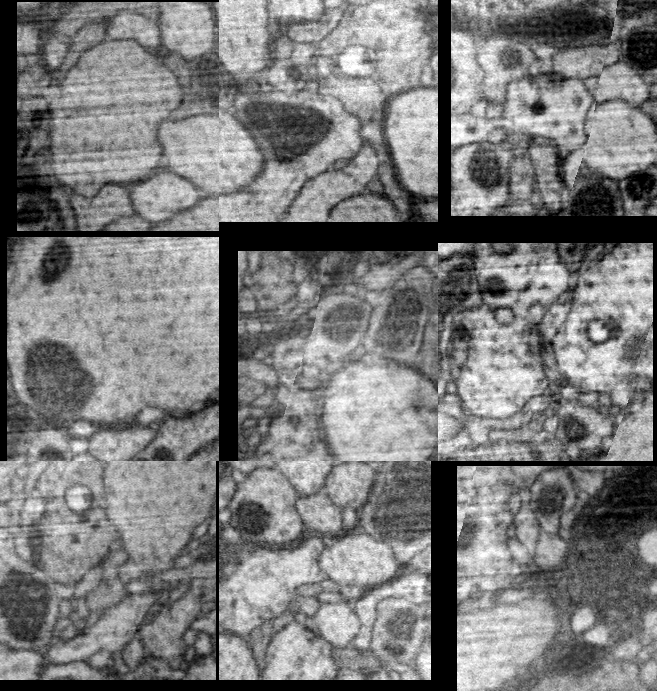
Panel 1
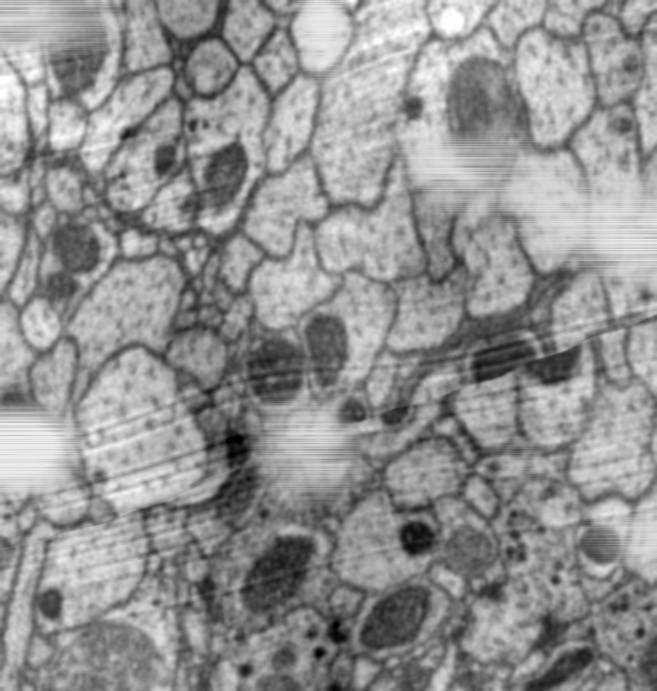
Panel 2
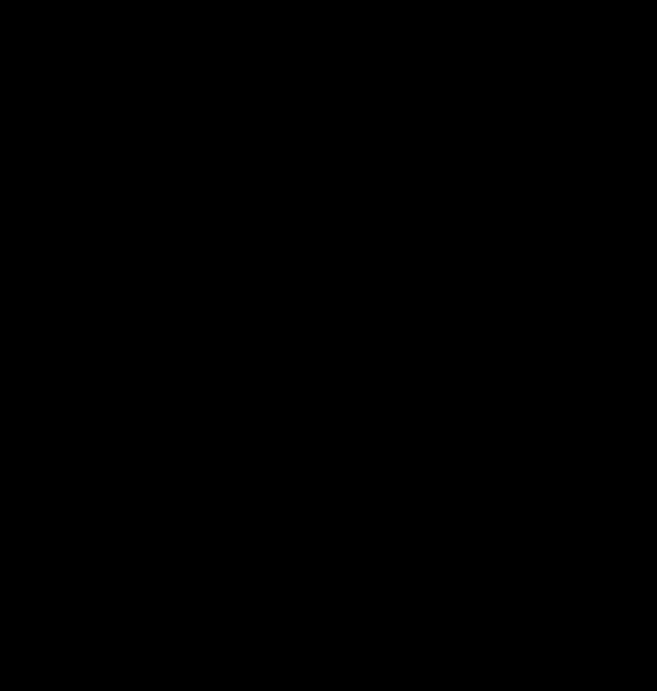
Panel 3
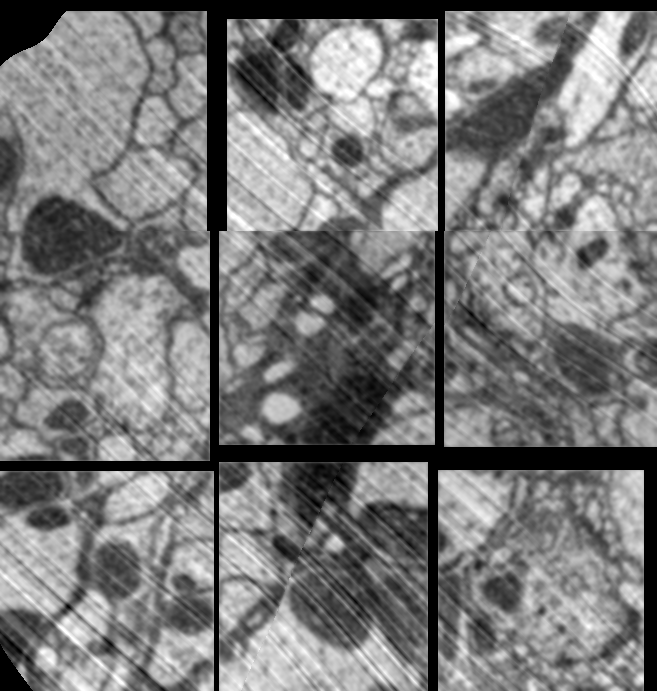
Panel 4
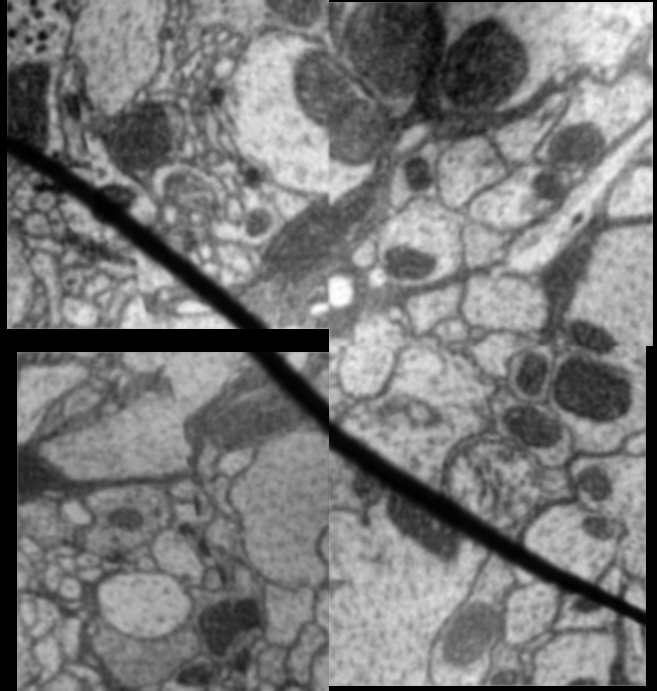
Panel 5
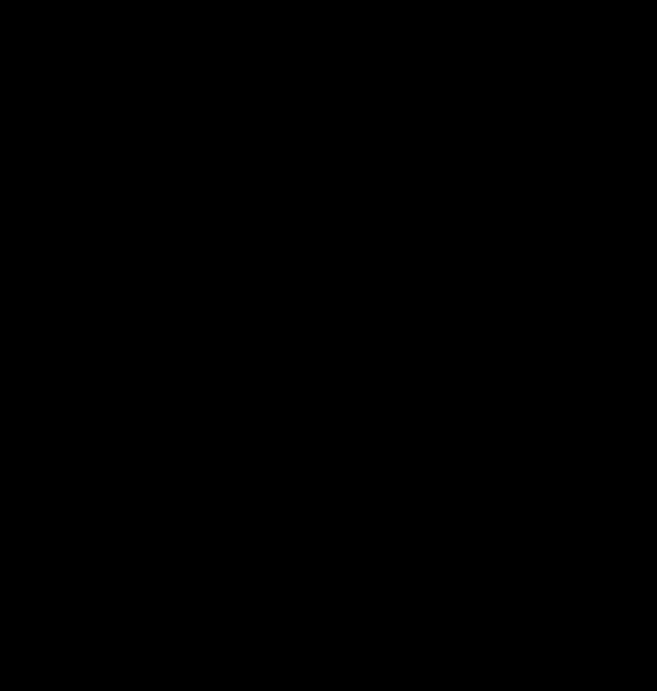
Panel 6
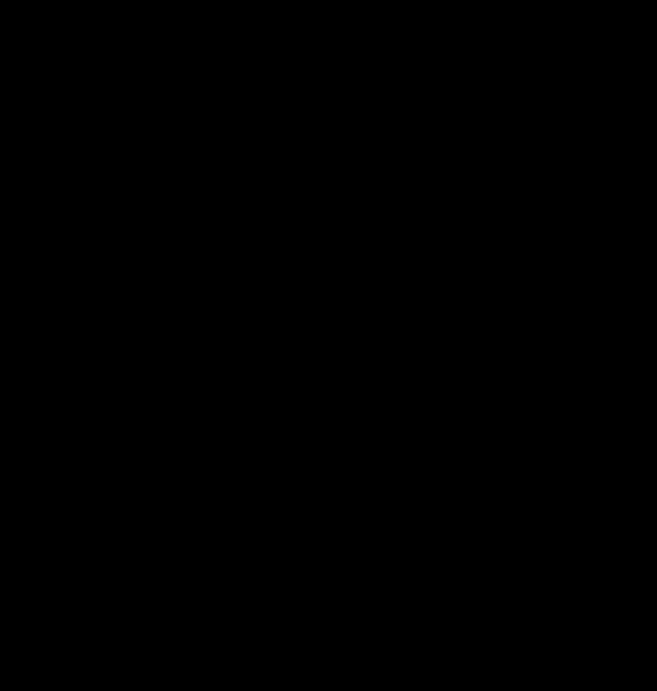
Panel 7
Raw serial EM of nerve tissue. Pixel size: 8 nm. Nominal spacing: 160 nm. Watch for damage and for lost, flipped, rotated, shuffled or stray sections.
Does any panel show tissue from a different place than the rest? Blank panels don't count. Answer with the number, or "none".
2

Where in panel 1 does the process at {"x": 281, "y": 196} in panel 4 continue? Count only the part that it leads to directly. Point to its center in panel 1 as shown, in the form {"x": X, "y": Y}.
{"x": 104, "y": 126}

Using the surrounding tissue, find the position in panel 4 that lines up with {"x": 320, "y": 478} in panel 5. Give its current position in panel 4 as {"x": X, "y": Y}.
{"x": 263, "y": 222}

